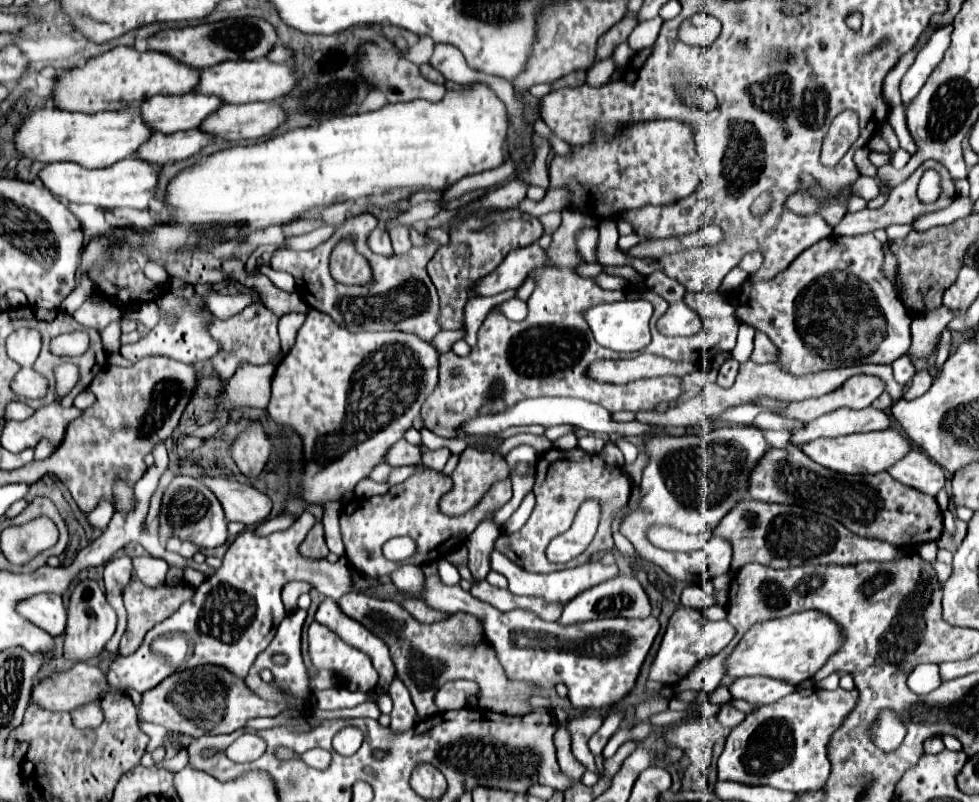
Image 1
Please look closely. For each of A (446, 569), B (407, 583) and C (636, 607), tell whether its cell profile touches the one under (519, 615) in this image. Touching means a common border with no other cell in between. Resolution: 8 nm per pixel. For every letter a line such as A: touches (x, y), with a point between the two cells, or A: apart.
A: touches (440, 578)
B: touches (423, 574)
C: touches (604, 618)

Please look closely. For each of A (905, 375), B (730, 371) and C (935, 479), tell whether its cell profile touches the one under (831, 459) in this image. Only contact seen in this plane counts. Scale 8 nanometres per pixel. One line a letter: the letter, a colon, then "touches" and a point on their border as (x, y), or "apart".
A: apart
B: apart
C: touches (900, 459)

